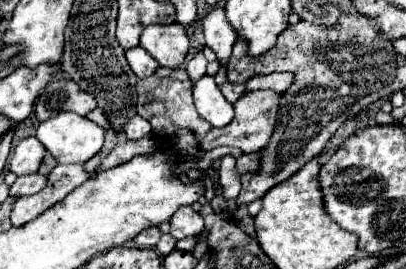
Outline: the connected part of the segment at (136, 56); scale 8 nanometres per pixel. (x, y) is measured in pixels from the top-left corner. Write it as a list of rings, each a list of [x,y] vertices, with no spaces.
[[[140,46],[126,50],[126,60],[128,60],[132,72],[134,72],[138,78],[152,76],[154,70],[158,68],[158,62],[156,62],[148,52],[144,52],[144,48],[140,48]]]

